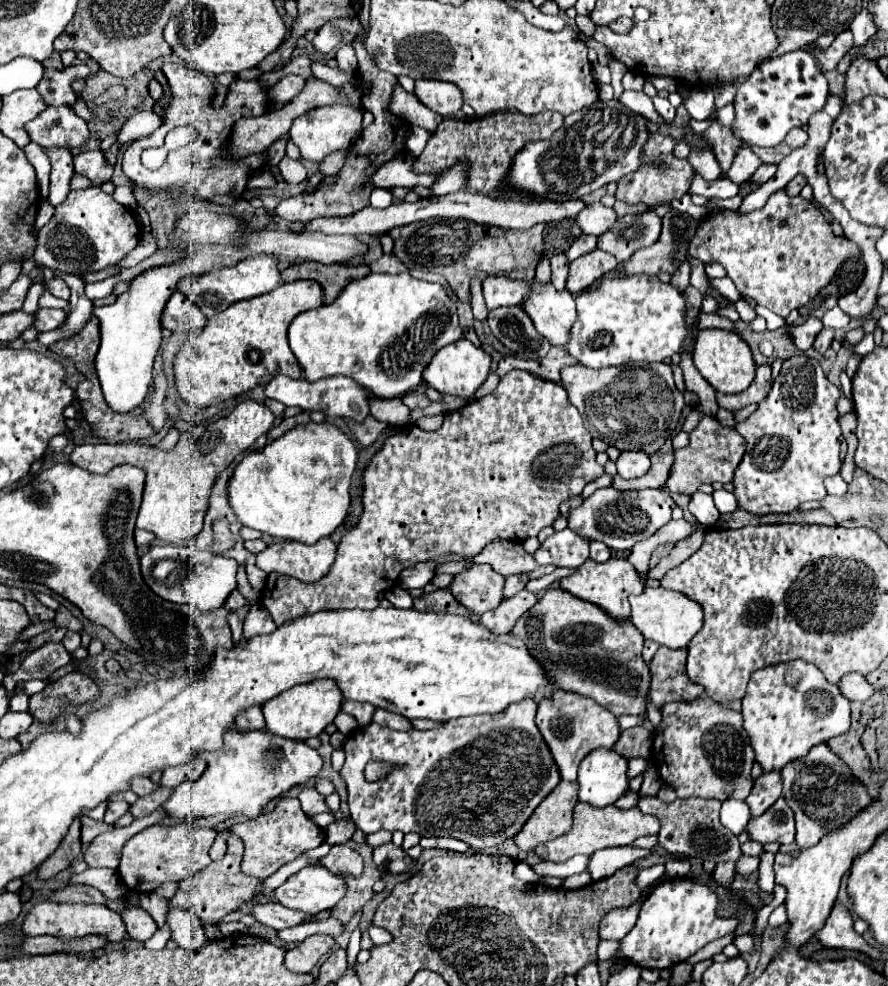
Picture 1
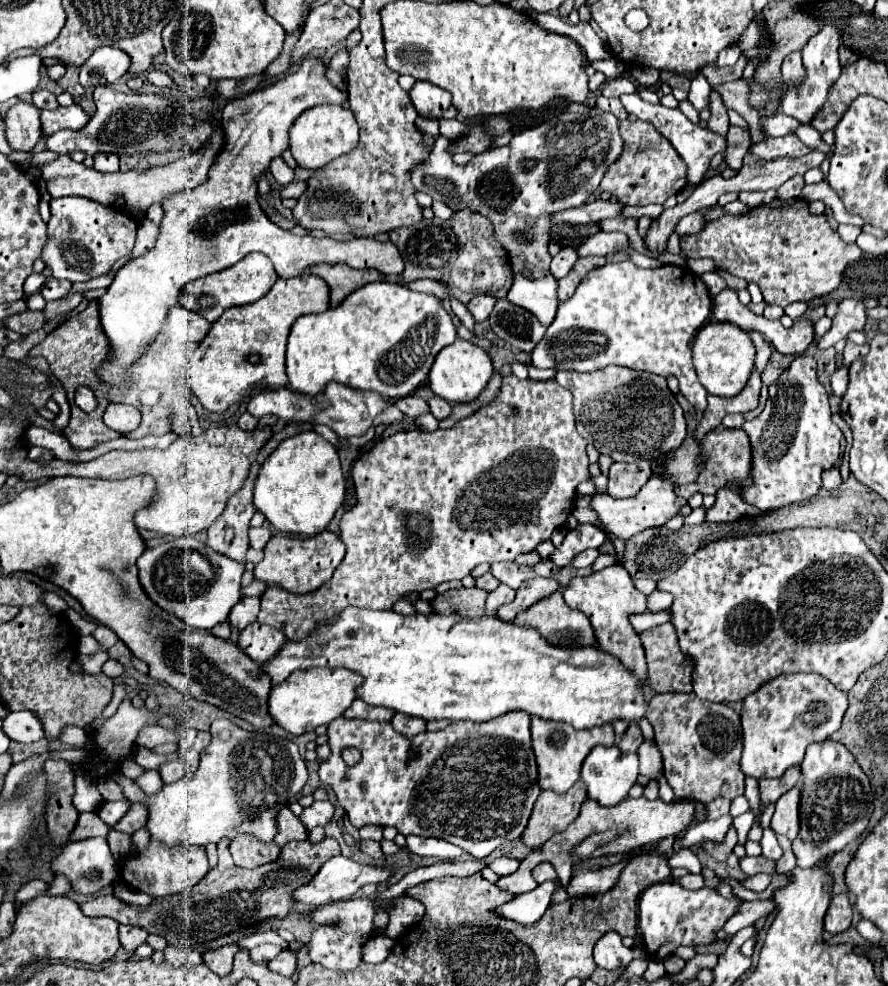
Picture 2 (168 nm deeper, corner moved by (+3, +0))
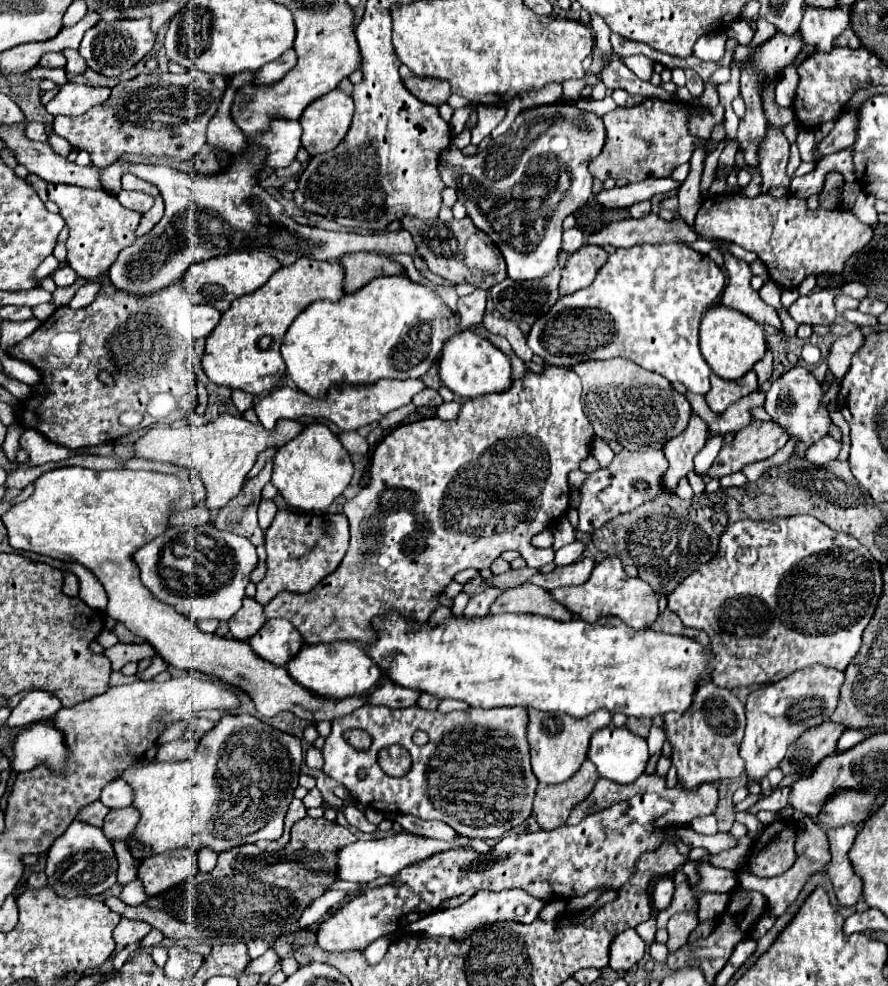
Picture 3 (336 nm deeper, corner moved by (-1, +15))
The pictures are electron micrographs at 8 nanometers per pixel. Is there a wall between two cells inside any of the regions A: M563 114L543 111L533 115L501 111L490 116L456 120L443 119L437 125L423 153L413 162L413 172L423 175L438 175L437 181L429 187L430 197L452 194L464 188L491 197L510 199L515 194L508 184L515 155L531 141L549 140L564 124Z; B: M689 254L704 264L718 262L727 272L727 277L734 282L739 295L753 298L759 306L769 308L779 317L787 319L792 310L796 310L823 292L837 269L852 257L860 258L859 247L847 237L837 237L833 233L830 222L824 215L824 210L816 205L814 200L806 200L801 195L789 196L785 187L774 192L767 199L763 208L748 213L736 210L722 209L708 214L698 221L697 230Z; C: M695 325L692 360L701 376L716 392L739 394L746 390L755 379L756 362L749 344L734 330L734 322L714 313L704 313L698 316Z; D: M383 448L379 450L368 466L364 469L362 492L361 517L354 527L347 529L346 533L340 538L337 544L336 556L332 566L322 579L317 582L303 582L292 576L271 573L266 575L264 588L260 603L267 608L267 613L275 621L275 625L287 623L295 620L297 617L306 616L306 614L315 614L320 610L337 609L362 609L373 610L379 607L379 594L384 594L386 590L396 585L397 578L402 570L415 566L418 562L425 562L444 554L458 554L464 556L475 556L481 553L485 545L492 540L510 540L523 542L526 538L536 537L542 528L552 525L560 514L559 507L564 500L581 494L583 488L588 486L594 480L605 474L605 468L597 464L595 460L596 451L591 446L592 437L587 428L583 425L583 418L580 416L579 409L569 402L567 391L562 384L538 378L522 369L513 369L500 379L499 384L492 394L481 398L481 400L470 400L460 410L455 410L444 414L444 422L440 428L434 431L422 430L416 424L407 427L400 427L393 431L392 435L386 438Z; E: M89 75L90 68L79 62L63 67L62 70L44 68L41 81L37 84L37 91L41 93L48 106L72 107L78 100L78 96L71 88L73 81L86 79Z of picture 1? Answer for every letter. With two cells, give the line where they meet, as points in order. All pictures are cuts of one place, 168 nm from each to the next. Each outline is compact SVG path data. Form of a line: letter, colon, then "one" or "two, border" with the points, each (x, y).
A: two, border (438, 175), (448, 167), (453, 167), (458, 162), (463, 161), (466, 164), (465, 187)
B: one
C: two, border (696, 330), (698, 328), (715, 327), (733, 330)
D: one
E: one

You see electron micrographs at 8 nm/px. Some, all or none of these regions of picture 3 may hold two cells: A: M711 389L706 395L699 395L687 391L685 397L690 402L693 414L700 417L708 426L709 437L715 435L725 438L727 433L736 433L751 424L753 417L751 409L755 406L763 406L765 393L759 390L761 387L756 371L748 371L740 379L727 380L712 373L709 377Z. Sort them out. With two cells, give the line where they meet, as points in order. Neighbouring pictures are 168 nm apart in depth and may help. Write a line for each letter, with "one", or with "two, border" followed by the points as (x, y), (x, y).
A: two, border (758, 390), (753, 390), (732, 402), (720, 413), (713, 412), (705, 403), (703, 396)

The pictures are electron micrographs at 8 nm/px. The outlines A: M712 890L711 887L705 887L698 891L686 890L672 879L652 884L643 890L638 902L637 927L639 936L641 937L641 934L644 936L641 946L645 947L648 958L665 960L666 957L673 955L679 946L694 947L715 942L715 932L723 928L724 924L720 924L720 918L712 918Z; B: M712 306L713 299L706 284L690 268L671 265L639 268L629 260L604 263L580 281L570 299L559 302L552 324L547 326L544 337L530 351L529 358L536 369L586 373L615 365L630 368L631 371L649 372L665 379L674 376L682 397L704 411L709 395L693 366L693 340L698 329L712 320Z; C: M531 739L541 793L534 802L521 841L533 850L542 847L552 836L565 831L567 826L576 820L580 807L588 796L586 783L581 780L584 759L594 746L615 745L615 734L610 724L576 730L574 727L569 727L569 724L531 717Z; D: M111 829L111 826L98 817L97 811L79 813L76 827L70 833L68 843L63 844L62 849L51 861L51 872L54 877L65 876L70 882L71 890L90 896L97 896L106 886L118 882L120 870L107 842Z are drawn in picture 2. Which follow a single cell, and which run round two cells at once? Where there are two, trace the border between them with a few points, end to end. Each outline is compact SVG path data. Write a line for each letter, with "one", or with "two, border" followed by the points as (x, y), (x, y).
A: one
B: one
C: two, border (580, 779), (562, 793), (548, 789), (541, 791)
D: two, border (106, 839), (94, 836), (86, 839), (69, 840)

